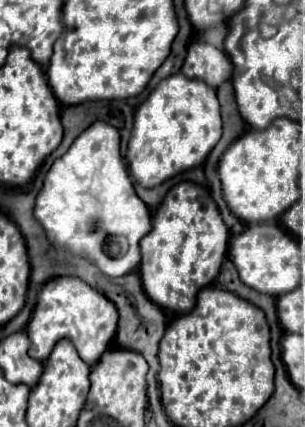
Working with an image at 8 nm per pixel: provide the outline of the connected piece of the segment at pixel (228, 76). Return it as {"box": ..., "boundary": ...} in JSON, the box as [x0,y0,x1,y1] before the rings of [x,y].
{"box":[181,41,233,89],"boundary":[[[197,41],[189,45],[181,71],[185,77],[201,79],[213,89],[233,79],[233,63],[229,61],[229,57],[223,51],[215,49],[213,45],[205,45]]]}

